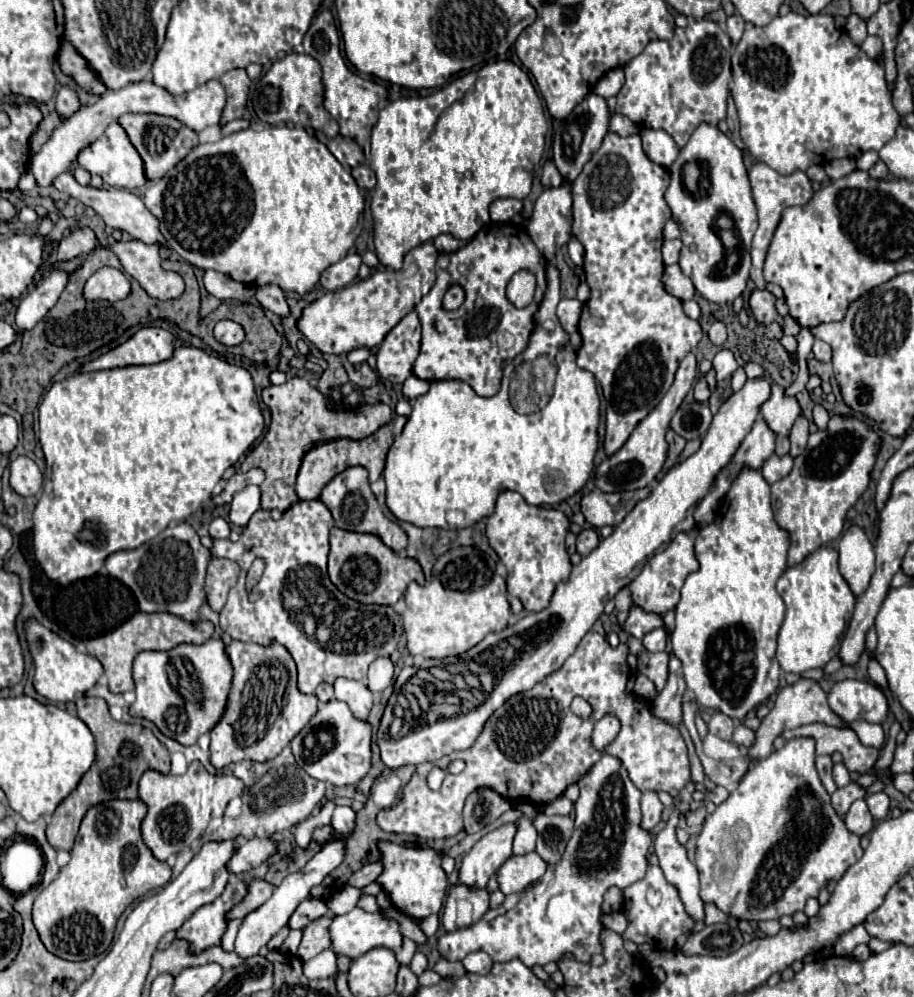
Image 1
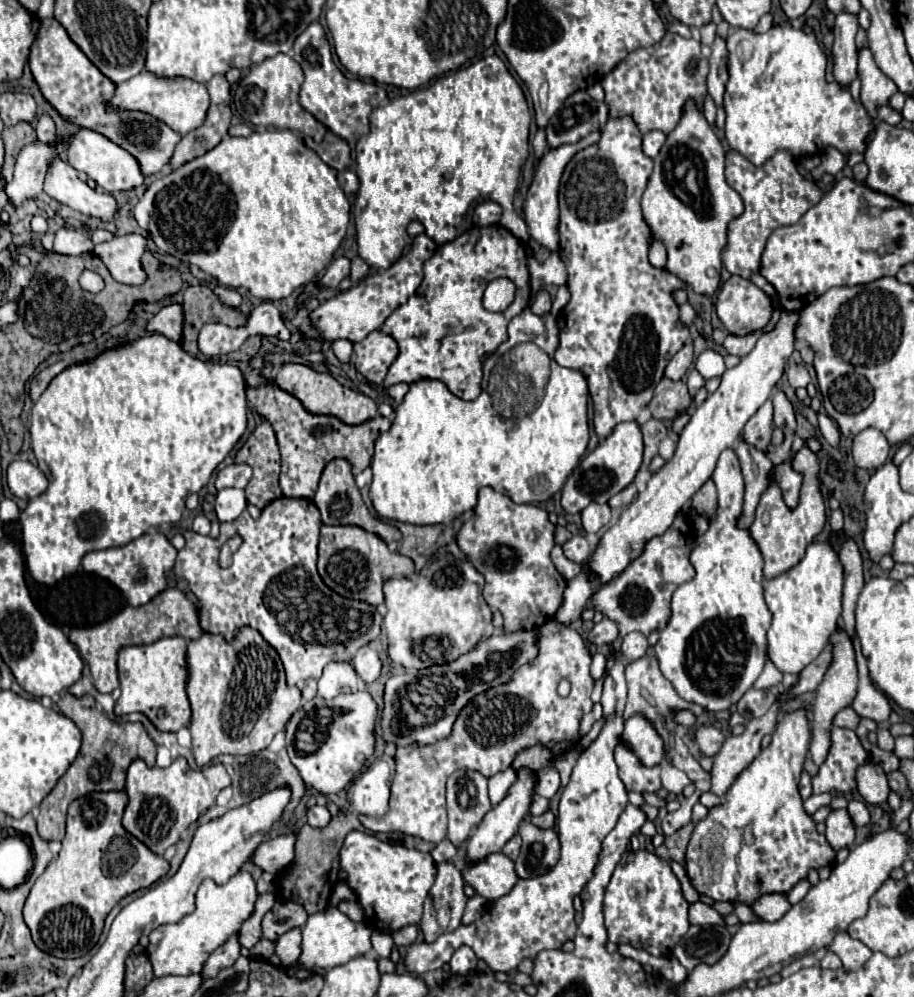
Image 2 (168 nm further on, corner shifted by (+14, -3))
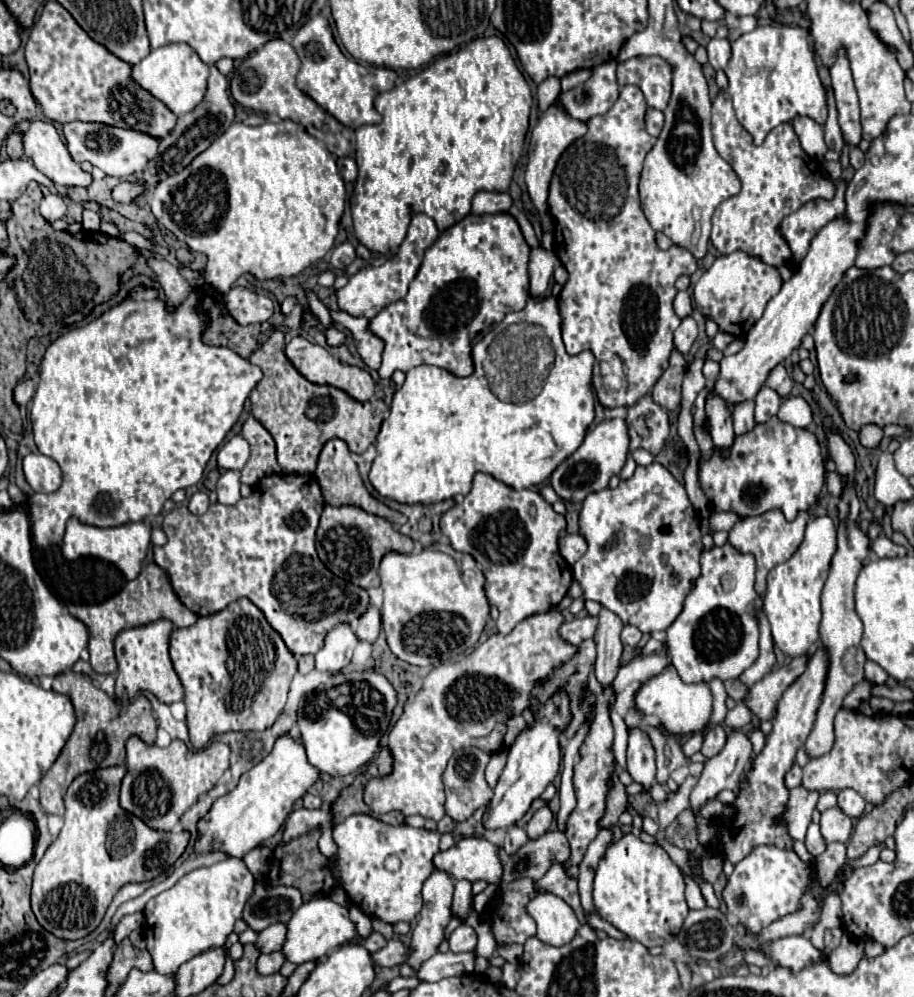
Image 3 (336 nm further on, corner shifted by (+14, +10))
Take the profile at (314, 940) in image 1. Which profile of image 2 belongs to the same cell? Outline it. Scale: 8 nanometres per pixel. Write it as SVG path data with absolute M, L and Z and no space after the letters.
M290 930L290 932L282 934L282 938L278 938L274 942L274 956L270 958L270 962L280 964L282 968L292 966L298 960L298 954L302 952L300 942L302 942L300 930Z

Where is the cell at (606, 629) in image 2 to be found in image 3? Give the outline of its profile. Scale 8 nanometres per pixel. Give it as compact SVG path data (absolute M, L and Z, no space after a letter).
M586 615L586 617L578 617L570 623L564 623L560 627L560 635L564 641L568 641L572 645L580 645L584 639L594 637L596 629L598 629L598 617Z

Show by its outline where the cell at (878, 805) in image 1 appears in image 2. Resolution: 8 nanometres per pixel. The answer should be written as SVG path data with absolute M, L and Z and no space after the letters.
M850 800L846 810L848 810L854 826L866 826L866 824L870 822L870 814L868 814L868 808L866 808L864 802L860 802L860 800Z

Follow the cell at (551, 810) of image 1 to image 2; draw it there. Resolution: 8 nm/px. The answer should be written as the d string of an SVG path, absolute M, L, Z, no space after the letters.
M546 812L546 814L542 814L542 816L532 816L530 818L530 822L534 824L534 826L538 826L538 828L554 828L554 824L556 824L556 818L554 818L554 814L552 812Z

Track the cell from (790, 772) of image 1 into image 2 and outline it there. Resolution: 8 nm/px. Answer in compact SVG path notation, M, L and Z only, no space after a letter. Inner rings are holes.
M804 708L784 714L772 734L770 746L736 778L726 792L724 804L712 808L708 818L696 824L686 850L686 872L698 894L750 906L758 894L788 894L798 880L808 876L810 868L834 864L836 852L824 834L816 832L816 824L804 812L798 794L802 764L810 744L808 724L810 720ZM714 824L728 828L720 864L714 864Z

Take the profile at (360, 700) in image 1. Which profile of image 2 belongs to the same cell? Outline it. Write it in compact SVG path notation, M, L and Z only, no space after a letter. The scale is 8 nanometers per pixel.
M330 662L318 680L318 694L322 698L334 698L340 692L354 690L360 690L360 682L350 662Z

